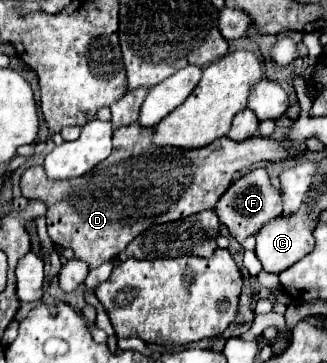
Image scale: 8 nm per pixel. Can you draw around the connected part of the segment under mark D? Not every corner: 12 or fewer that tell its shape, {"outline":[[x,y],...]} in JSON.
{"outline":[[138,124],[80,178],[22,174],[48,236],[96,268],[146,228],[214,208],[284,142],[154,146]]}

